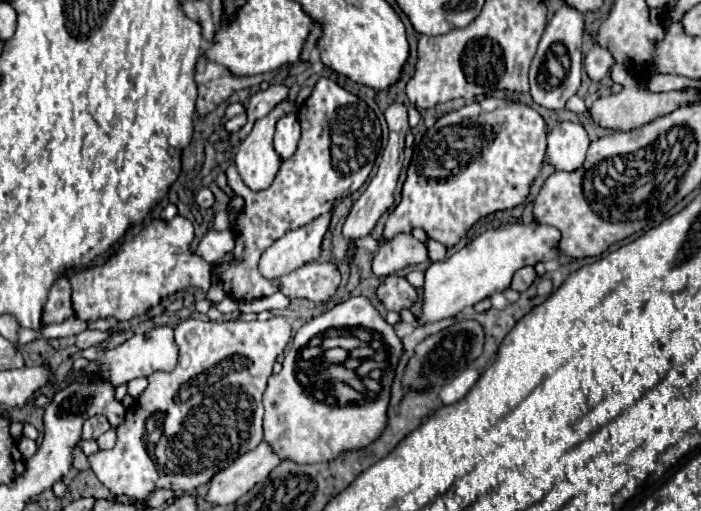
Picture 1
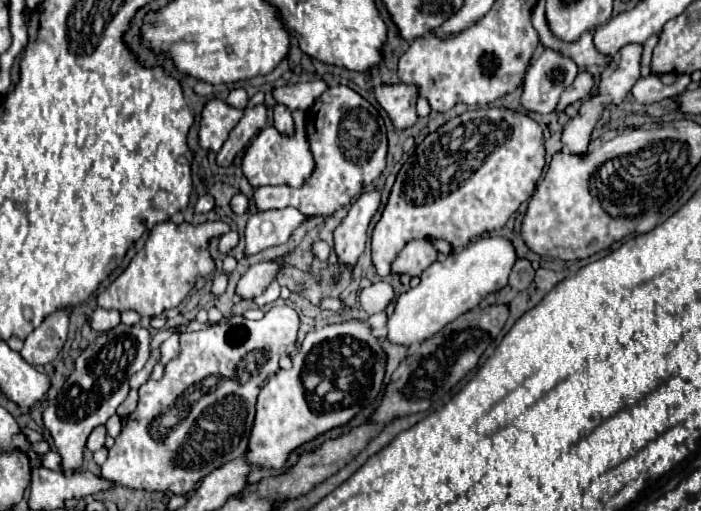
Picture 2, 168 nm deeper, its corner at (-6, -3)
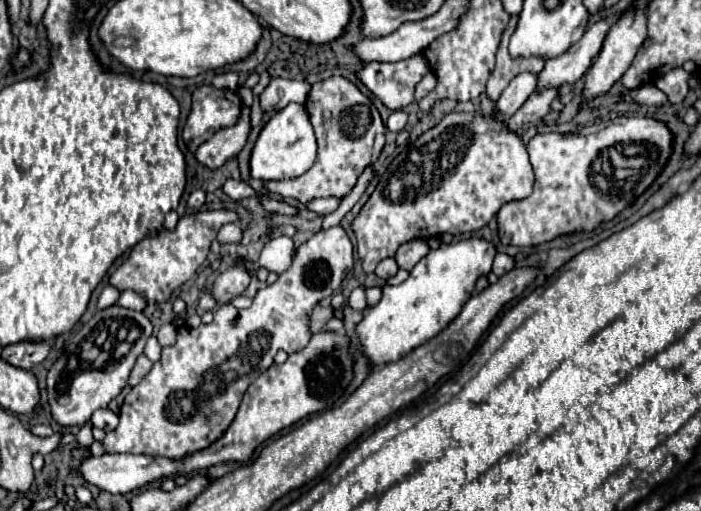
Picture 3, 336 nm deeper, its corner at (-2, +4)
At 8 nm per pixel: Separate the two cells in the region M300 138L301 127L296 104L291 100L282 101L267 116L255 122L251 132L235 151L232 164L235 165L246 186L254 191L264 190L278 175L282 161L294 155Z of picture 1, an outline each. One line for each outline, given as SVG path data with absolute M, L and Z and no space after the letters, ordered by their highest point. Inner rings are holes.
M291 100L280 102L267 116L255 122L251 128L251 132L240 142L240 146L238 146L238 149L235 151L232 164L235 165L244 184L250 187L251 190L257 191L268 188L268 186L272 184L272 181L274 181L274 177L278 175L282 161L273 146L273 137L276 122L278 122L280 117L289 112L297 112L295 102Z
M289 112L276 122L273 146L281 161L294 155L301 138L301 127L297 112Z

